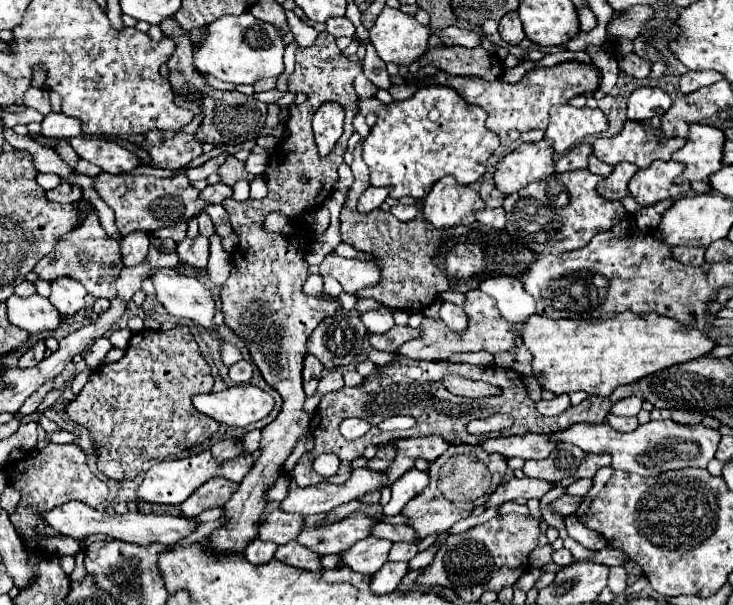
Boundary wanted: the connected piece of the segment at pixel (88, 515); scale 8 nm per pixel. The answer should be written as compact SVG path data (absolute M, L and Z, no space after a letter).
M71 500L46 512L44 520L56 528L60 534L72 536L74 540L84 540L86 536L94 536L94 534L104 534L108 538L116 538L116 540L124 540L124 542L132 542L132 544L154 544L160 542L162 546L174 546L178 544L182 538L190 536L196 528L198 522L186 518L186 516L172 516L172 514L140 514L140 512L128 512L128 514L108 514L108 512L98 512L94 508L90 508L88 504L82 504L78 500Z

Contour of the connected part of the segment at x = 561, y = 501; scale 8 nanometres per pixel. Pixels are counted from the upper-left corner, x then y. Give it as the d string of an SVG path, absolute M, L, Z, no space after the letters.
M564 494L564 496L560 496L558 500L554 500L554 502L550 504L550 510L558 512L558 514L562 514L562 516L574 514L580 502L582 502L580 496L568 496L568 494Z

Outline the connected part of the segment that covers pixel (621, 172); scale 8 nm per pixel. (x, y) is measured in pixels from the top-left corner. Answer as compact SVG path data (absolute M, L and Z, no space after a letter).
M622 162L618 166L614 166L614 172L604 178L596 190L600 196L610 198L610 200L622 200L628 194L628 180L636 174L638 166L630 164L630 162Z

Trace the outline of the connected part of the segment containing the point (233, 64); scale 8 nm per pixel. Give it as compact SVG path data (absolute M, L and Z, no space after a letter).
M246 12L242 16L222 16L206 26L206 34L194 46L194 68L222 82L254 84L262 78L278 76L284 70L282 54L284 42L278 38L276 28Z

